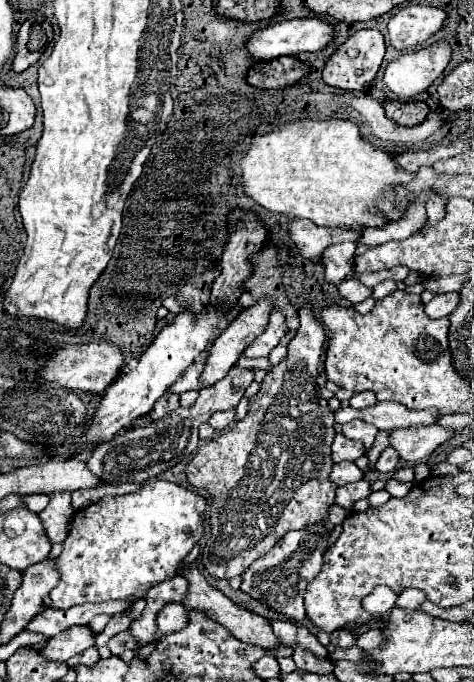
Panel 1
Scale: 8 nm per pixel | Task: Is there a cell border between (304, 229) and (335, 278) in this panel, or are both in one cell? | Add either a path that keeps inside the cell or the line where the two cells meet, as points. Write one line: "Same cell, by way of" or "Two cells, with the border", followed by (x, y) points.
Two cells, with the border (319, 263), (321, 257), (323, 256), (323, 253), (325, 253), (325, 251), (329, 249), (331, 245), (338, 245), (339, 243), (345, 241), (356, 243)

